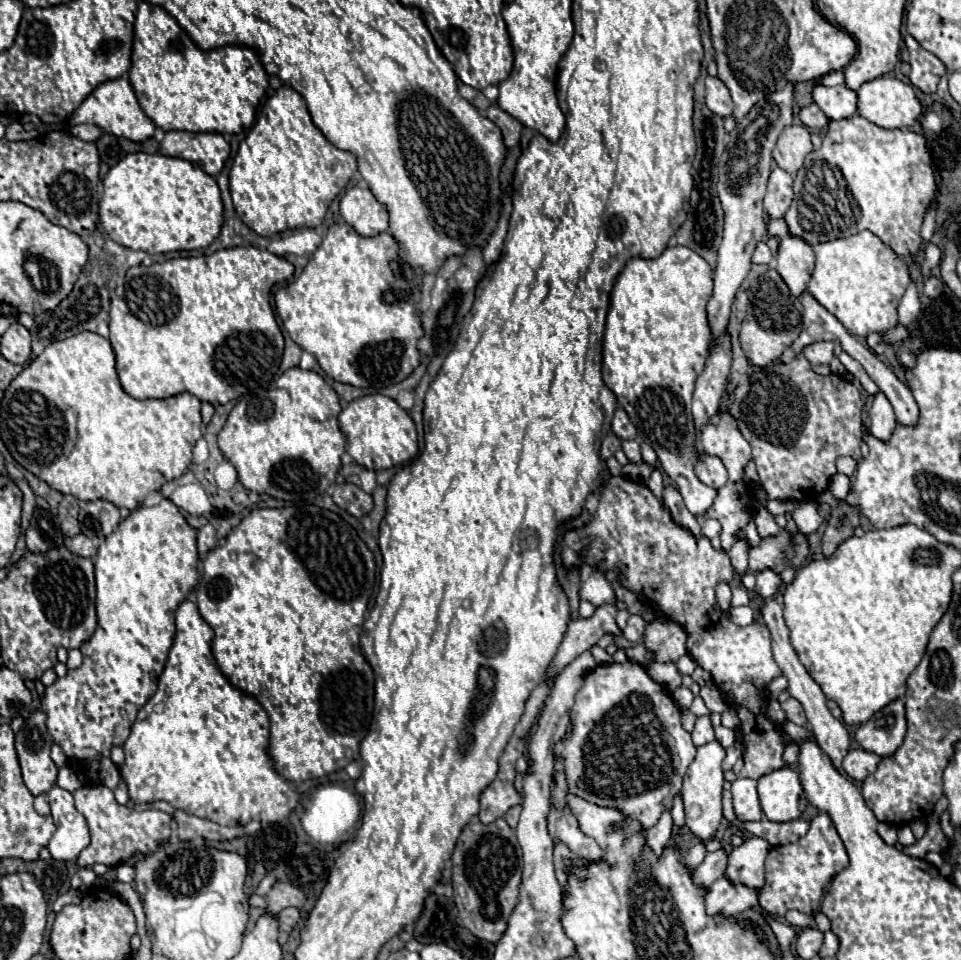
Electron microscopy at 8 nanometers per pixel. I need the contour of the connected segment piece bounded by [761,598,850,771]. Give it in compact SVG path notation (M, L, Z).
M775 598L767 599L765 600L761 614L765 625L770 629L770 635L772 635L772 653L774 653L774 659L776 659L776 663L780 665L784 677L786 677L788 683L790 683L788 693L802 703L802 707L804 707L804 711L806 711L808 725L810 725L810 729L812 729L812 733L814 733L814 737L816 737L818 747L832 759L834 767L840 771L842 759L844 759L844 755L846 755L848 749L850 749L850 735L848 735L844 723L838 721L836 717L832 717L832 713L828 711L827 698L824 693L822 693L820 685L808 675L808 671L806 671L804 665L800 663L800 659L798 659L798 655L796 655L796 651L794 651L794 647L792 647L792 643L790 643L790 637L788 637L788 627L786 627L784 621L783 606L779 604Z

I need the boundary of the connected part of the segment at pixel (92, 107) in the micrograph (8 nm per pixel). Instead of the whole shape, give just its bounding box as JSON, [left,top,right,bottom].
[72,77,156,141]

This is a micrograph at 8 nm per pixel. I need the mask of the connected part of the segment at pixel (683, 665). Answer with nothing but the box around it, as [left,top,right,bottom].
[677,654,697,676]

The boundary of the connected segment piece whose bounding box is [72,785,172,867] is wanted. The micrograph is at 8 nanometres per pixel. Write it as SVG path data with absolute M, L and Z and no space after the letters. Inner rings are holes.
M104 785L82 787L72 795L76 801L76 809L86 817L92 835L92 843L78 857L80 867L90 867L94 863L116 867L120 861L130 859L134 853L148 853L156 849L158 841L170 837L172 815L154 809L136 811L136 809L128 809L126 805L118 805L112 791L108 791L108 787Z

